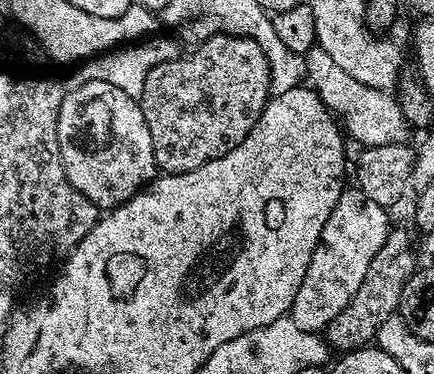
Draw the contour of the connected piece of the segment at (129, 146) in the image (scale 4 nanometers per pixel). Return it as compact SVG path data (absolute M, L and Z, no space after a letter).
M95 77L89 79L89 83L74 88L69 95L67 92L61 98L56 126L60 160L68 183L83 199L88 200L91 206L97 209L121 207L157 174L154 145L150 141L150 131L143 113L140 112L139 102L113 83L106 82L105 79Z

